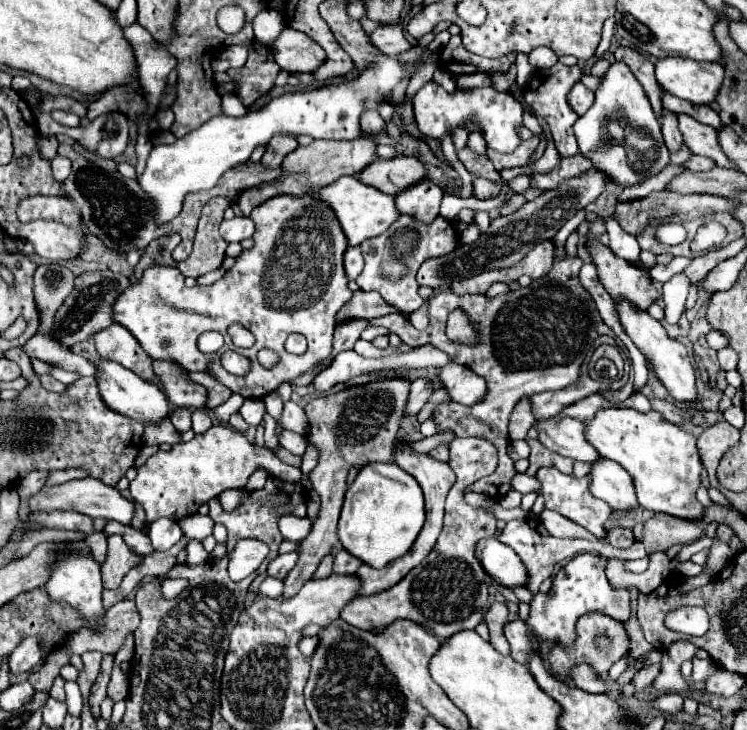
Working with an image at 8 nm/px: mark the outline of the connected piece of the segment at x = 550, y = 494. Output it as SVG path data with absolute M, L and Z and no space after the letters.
M542 467L536 475L542 483L542 497L546 501L546 509L550 511L558 511L560 515L564 515L566 519L572 519L574 523L582 525L584 529L588 529L592 535L596 535L598 539L606 537L606 523L612 519L612 509L602 503L600 499L596 499L594 495L590 495L590 475L576 479L574 475L566 475L554 467Z

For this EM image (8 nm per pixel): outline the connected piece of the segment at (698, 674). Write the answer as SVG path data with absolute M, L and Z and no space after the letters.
M694 659L694 671L692 671L692 679L694 681L706 681L712 673L716 671L716 665L714 661L710 659Z

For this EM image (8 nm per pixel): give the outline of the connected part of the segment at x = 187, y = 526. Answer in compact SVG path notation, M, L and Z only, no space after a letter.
M190 515L186 519L180 521L180 527L184 529L184 535L188 539L206 539L208 535L212 535L212 527L214 527L214 521L210 519L209 515Z

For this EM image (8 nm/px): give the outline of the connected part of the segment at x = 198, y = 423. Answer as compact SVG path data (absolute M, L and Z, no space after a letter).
M196 409L196 411L192 413L192 429L194 429L194 433L204 433L204 431L210 429L210 427L212 427L210 415L208 415L204 409Z

